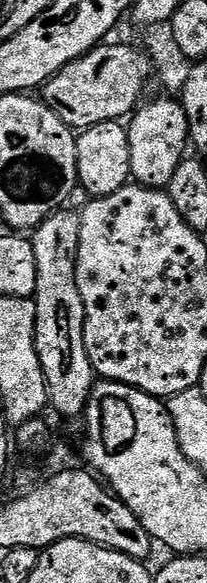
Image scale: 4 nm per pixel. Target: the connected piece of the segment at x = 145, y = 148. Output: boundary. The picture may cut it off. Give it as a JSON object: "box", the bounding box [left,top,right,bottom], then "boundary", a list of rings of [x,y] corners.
{"box":[127,98,190,189],"boundary":[[[176,98],[157,99],[154,103],[147,103],[138,106],[127,123],[131,149],[129,174],[143,187],[165,189],[168,188],[171,177],[175,177],[175,169],[179,169],[181,160],[186,158],[187,148],[190,146],[187,113]]]}

